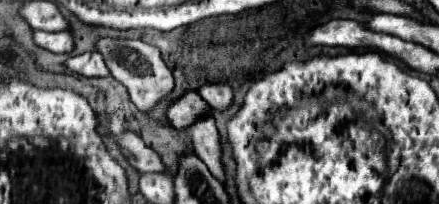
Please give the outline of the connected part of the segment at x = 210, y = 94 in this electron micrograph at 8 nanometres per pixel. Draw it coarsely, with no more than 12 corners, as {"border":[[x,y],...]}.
{"border":[[204,84],[198,94],[218,112],[230,108],[228,84]]}

